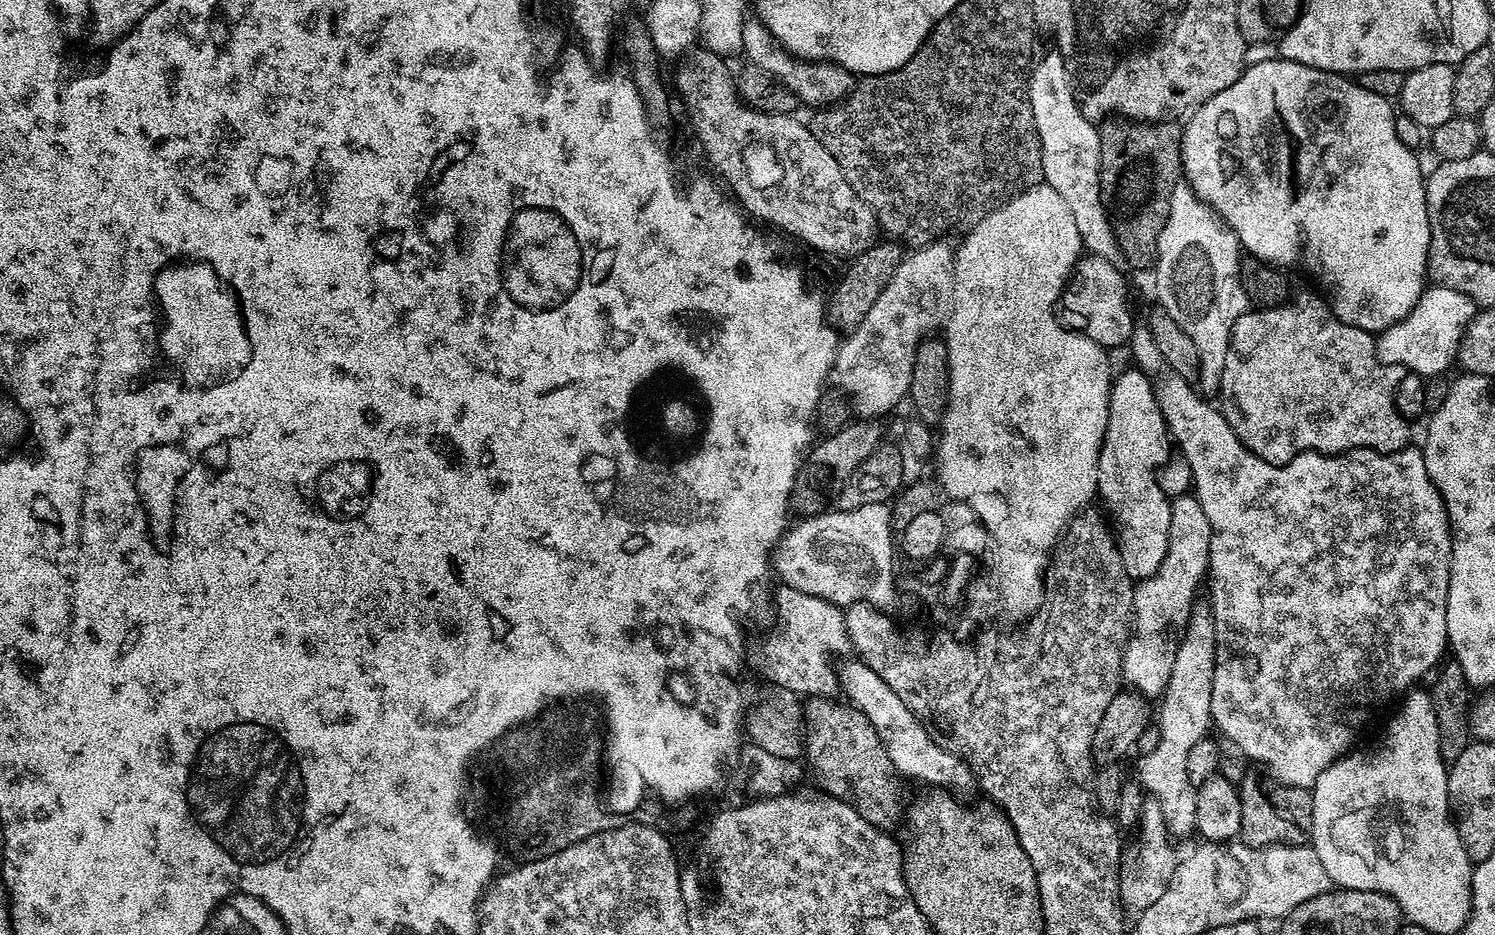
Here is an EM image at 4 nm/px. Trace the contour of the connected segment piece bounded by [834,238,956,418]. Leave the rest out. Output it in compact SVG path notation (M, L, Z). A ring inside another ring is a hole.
M941 238L909 251L886 290L878 294L878 302L870 306L866 318L843 337L837 348L834 380L839 390L847 393L857 417L884 418L891 408L903 400L905 403L920 341L931 337L935 328L943 329L952 310L956 253L948 242Z

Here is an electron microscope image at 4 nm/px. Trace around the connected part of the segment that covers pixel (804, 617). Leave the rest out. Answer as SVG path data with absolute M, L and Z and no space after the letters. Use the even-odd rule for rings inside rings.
M780 586L776 592L776 629L764 640L764 670L777 689L785 688L801 698L835 697L841 682L834 664L832 668L832 656L847 653L849 648L841 605Z

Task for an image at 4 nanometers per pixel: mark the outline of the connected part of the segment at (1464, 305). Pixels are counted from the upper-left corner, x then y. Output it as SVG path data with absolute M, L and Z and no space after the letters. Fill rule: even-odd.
M1425 287L1412 313L1376 336L1378 358L1384 364L1398 364L1409 373L1417 372L1423 378L1443 376L1451 364L1457 363L1464 331L1477 311L1478 305L1466 294L1458 294L1458 290Z

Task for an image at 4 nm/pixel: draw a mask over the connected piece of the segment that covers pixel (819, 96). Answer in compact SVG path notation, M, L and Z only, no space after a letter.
M748 18L744 24L743 59L754 66L762 66L762 70L774 74L774 78L790 86L801 105L809 104L809 109L819 110L848 99L857 81L853 72L828 60L804 60L801 56L793 56L782 46L782 42L778 42L778 38L774 38L774 34L770 34L770 30L766 30L766 26L760 20Z

